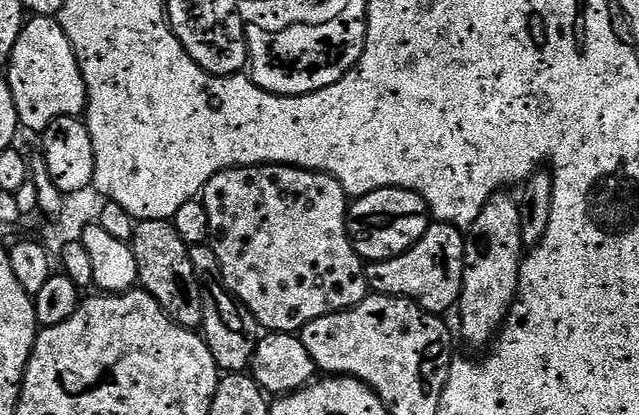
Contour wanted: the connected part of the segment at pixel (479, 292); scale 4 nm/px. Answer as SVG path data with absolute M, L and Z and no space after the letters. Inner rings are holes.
M510 194L493 196L484 206L484 210L480 210L480 218L476 218L466 236L466 269L462 283L462 297L457 302L456 313L458 312L459 318L462 319L462 336L468 343L485 349L505 325L506 315L518 295L518 275L522 269L523 259L519 201L514 196L510 197Z

